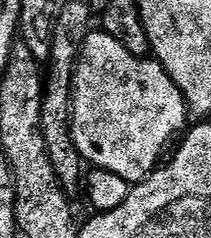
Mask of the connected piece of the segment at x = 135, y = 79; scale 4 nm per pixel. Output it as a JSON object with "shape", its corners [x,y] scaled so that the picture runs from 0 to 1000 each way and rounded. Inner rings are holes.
{"shape":[[[422,130],[379,197],[379,252],[360,269],[341,366],[341,576],[379,634],[384,676],[412,681],[441,710],[573,735],[616,777],[654,773],[739,718],[763,685],[758,651],[791,630],[796,601],[877,550],[891,487],[891,424],[754,252],[640,235],[512,134]]]}

